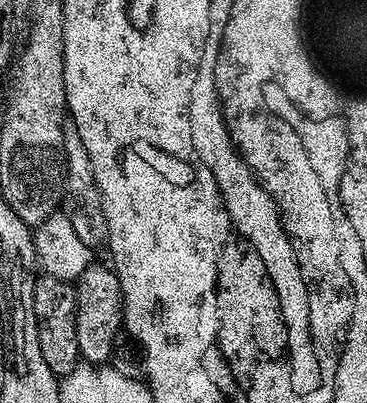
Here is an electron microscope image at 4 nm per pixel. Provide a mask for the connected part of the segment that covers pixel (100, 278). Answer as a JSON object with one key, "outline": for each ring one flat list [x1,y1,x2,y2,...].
{"outline":[[100,261,90,263,87,269,75,281,77,289,77,312,75,313,75,337,79,337,79,349,84,362,105,365,110,362,117,335,122,334,123,293,119,277,112,266,105,267]]}

